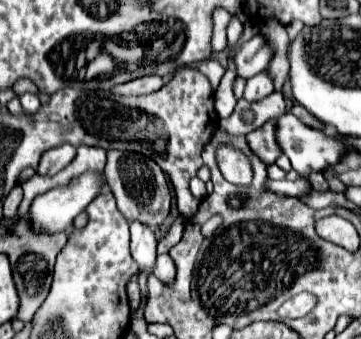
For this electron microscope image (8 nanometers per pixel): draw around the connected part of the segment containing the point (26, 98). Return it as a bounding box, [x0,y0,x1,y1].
[19,93,41,115]

